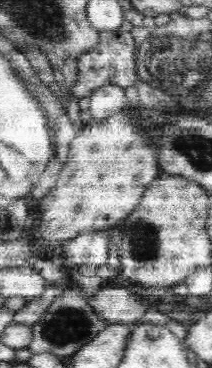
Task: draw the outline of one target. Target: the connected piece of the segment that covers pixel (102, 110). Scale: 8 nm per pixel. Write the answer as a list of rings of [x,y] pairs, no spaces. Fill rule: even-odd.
[[[108,84],[95,90],[89,97],[89,110],[93,119],[102,121],[112,114],[118,113],[122,104],[128,101],[125,88],[116,84]]]

